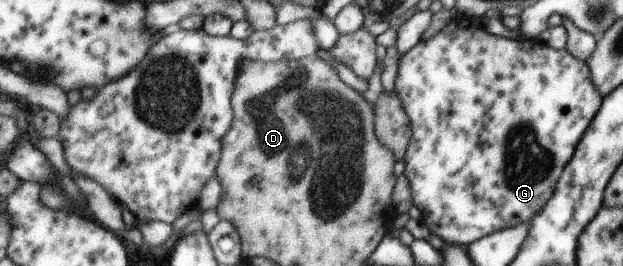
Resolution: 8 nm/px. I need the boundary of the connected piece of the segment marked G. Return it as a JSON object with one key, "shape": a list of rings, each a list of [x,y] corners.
{"shape":[[[456,19],[444,26],[429,39],[421,40],[414,47],[402,54],[397,62],[397,74],[392,91],[401,98],[401,106],[412,126],[412,139],[405,149],[403,157],[405,167],[403,174],[408,180],[412,205],[424,213],[428,213],[420,221],[426,225],[429,233],[437,235],[444,244],[456,244],[466,247],[473,241],[481,239],[490,233],[498,232],[498,229],[506,229],[531,221],[541,209],[549,202],[556,190],[557,181],[565,170],[565,166],[573,158],[577,145],[593,122],[598,109],[601,108],[601,95],[588,75],[589,67],[584,61],[576,61],[572,55],[568,55],[565,49],[556,50],[539,43],[536,40],[505,39],[486,33],[484,29],[476,27],[464,27]]]}

